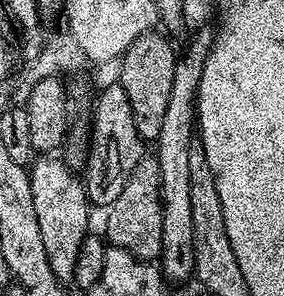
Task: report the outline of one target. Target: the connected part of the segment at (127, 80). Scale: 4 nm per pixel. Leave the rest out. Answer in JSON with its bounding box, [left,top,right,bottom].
[119,31,179,140]

